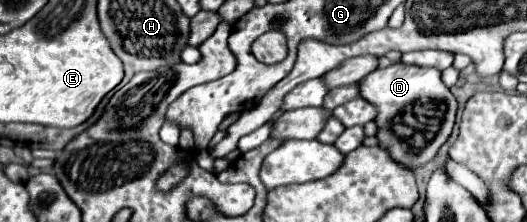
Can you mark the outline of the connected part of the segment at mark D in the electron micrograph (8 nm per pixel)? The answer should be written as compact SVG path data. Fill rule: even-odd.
M392 65L386 69L376 69L370 73L370 77L364 77L360 81L360 95L366 101L372 101L378 109L376 125L378 125L378 139L380 147L388 149L394 161L400 161L402 165L408 165L410 169L426 165L438 149L446 143L454 129L458 101L452 95L452 91L442 83L442 73L434 67L416 67L416 65ZM420 99L432 99L432 101L420 101ZM404 117L410 117L410 135L402 135L394 129L394 125L400 127L400 121Z

